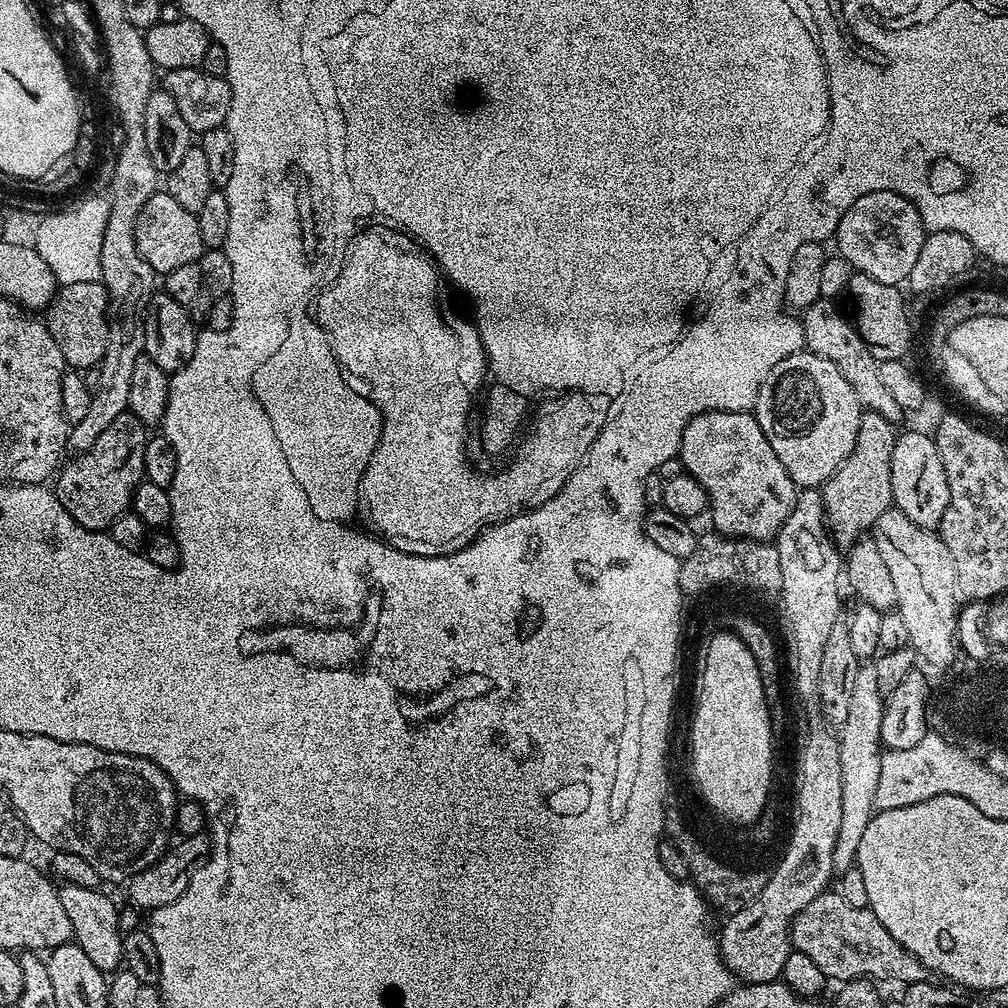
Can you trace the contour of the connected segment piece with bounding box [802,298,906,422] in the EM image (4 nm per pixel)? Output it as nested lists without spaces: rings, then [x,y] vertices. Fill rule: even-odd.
[[[821,298],[803,309],[802,323],[804,326],[804,348],[816,356],[826,358],[838,366],[842,378],[850,385],[850,390],[858,398],[861,409],[880,414],[882,418],[893,422],[900,422],[906,416],[906,411],[893,399],[893,395],[886,390],[879,373],[879,363],[870,354],[866,342],[858,334],[851,320],[842,311],[841,305],[832,298]]]

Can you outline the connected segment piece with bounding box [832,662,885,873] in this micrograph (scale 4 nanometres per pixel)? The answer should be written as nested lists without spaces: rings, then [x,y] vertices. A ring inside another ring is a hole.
[[[861,663],[852,679],[850,704],[846,710],[845,722],[838,728],[842,760],[842,824],[838,826],[838,840],[834,846],[832,859],[833,869],[837,873],[853,867],[858,842],[862,842],[862,834],[877,811],[876,791],[882,755],[880,726],[884,701],[882,693],[878,690],[878,678],[874,675],[871,663]]]

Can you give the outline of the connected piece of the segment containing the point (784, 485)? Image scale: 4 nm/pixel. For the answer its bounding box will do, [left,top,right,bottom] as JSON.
[678,412,798,541]

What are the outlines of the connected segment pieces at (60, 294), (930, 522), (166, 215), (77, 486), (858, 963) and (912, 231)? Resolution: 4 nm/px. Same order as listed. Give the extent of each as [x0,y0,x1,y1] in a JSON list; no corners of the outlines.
[[46,279,109,370],[890,431,950,529],[136,190,206,274],[54,412,150,531],[790,890,930,986],[834,192,926,285]]

